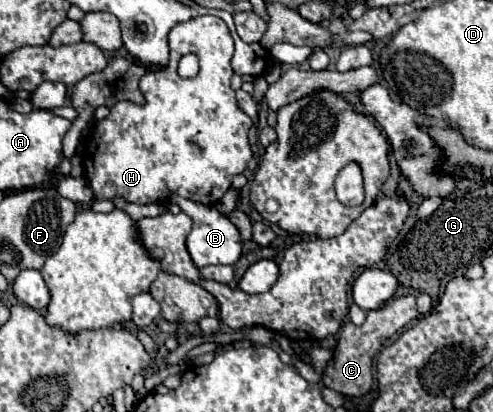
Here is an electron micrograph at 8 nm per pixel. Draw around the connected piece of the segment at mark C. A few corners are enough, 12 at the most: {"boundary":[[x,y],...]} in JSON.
{"boundary":[[416,296],[340,328],[322,382],[344,396],[372,388],[372,358],[418,318]]}

